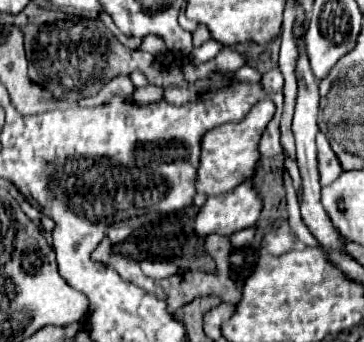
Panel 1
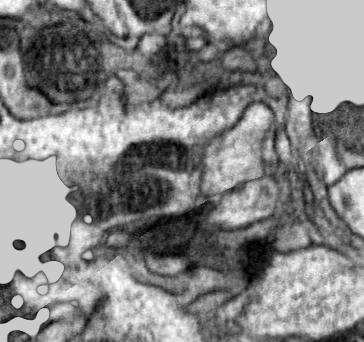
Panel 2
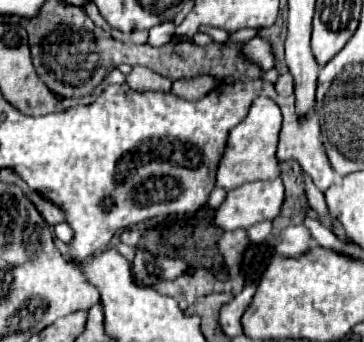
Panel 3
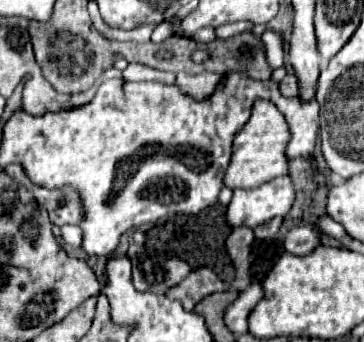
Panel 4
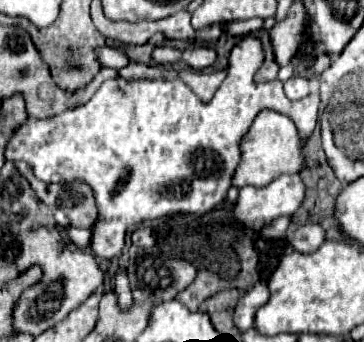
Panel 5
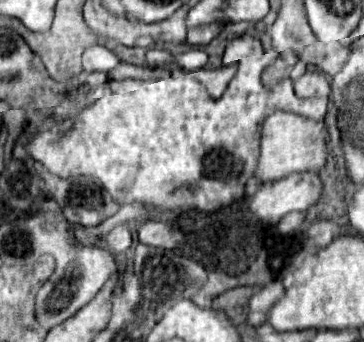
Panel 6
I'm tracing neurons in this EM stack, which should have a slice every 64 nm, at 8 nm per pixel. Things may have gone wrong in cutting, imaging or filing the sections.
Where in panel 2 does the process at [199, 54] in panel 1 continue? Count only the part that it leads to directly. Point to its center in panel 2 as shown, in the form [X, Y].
[215, 50]

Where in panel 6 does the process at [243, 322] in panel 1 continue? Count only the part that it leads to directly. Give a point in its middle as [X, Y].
[345, 286]

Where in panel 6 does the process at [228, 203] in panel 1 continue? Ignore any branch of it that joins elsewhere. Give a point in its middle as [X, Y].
[273, 201]

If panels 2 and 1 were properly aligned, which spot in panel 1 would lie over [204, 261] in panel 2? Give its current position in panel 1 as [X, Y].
[198, 265]

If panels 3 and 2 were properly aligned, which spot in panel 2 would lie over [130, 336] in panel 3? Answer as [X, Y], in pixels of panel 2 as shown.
[136, 332]

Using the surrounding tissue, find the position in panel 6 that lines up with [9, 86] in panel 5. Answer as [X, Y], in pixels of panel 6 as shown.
[1, 88]

